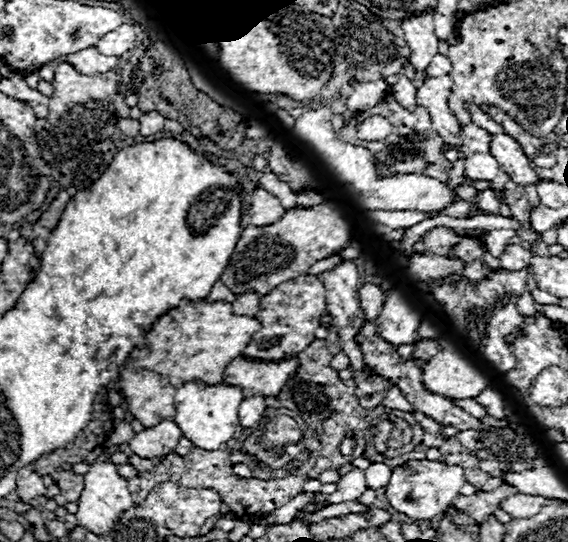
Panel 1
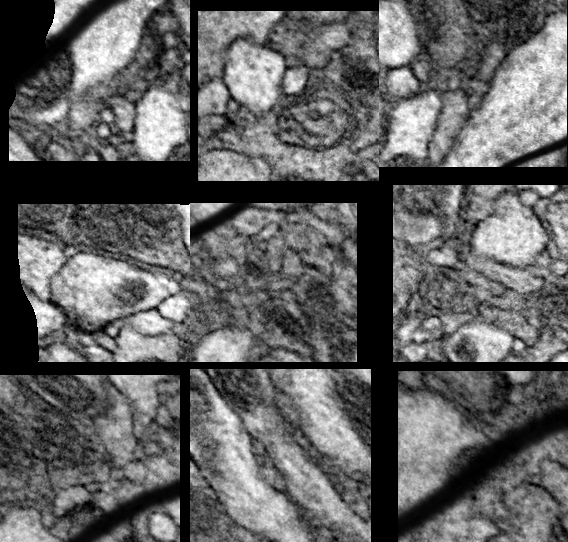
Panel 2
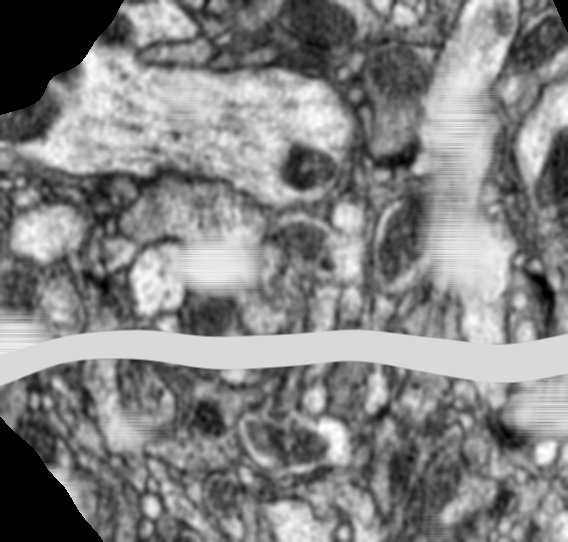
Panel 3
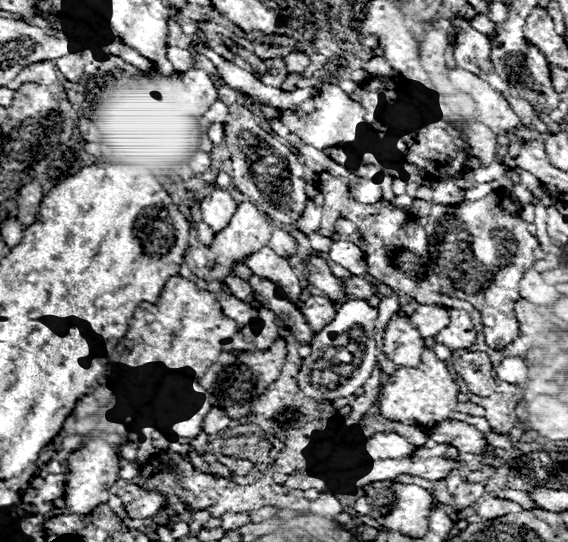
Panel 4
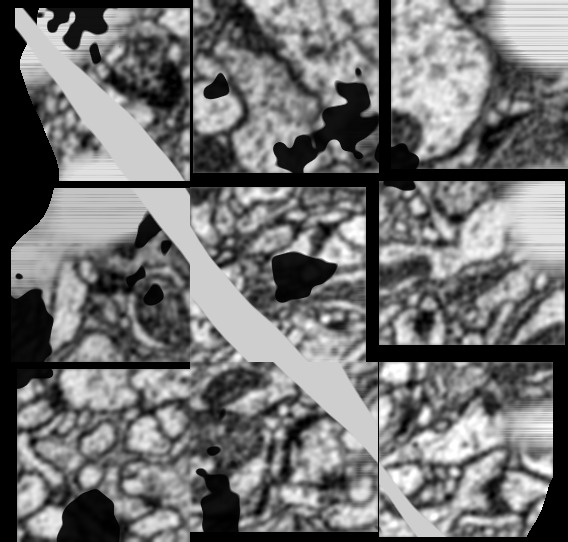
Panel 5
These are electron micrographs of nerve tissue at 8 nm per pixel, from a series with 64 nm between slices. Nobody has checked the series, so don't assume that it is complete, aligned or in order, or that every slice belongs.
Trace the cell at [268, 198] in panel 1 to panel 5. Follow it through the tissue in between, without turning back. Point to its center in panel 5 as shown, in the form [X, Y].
[361, 231]

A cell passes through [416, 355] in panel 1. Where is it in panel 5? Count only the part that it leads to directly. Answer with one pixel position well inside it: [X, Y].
[162, 379]

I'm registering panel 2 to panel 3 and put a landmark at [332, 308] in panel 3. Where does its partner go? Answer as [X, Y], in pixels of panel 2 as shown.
[553, 464]

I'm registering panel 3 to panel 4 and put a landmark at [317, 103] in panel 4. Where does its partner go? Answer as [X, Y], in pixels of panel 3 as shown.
[491, 242]

